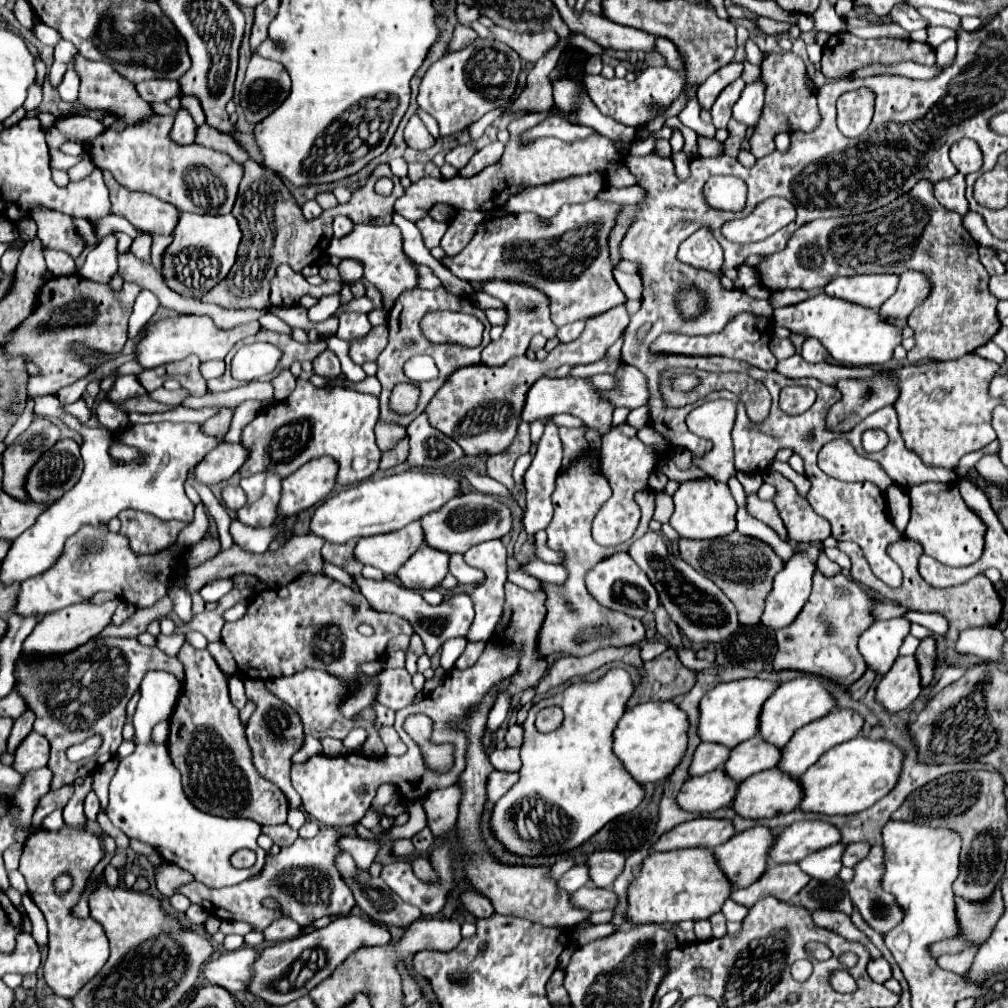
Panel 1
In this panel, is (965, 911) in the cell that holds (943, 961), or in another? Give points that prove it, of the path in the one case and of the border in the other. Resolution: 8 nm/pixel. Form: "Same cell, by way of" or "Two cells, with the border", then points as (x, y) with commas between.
Two cells, with the border (936, 959), (946, 954), (961, 954), (962, 952), (965, 952), (967, 949), (973, 949), (973, 947), (976, 947), (977, 949)

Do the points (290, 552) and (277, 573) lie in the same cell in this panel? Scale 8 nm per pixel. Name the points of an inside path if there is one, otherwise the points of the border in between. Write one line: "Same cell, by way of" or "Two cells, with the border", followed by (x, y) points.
Same cell, by way of (279, 562)

